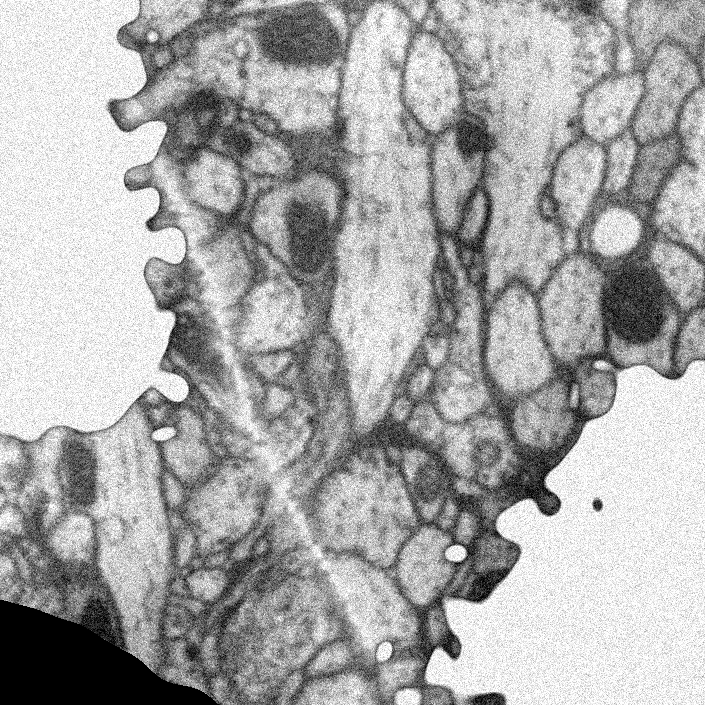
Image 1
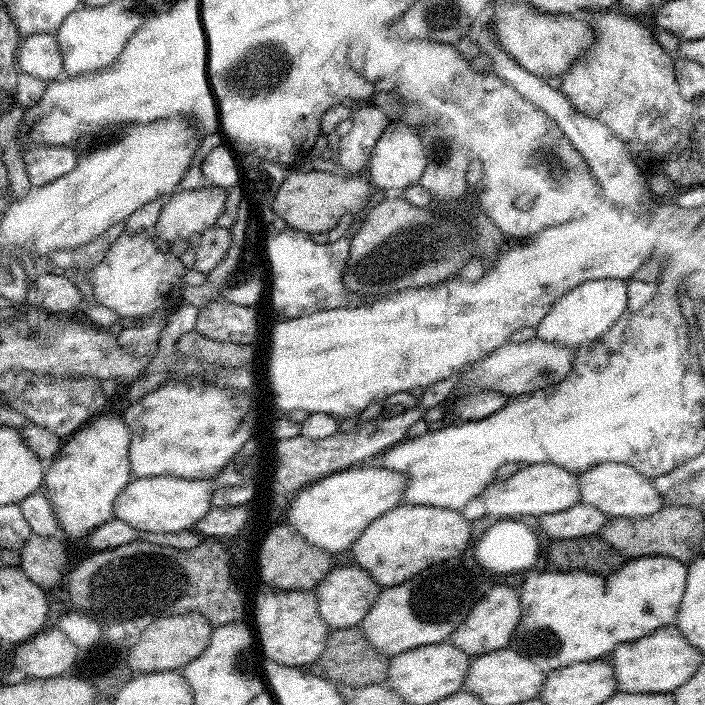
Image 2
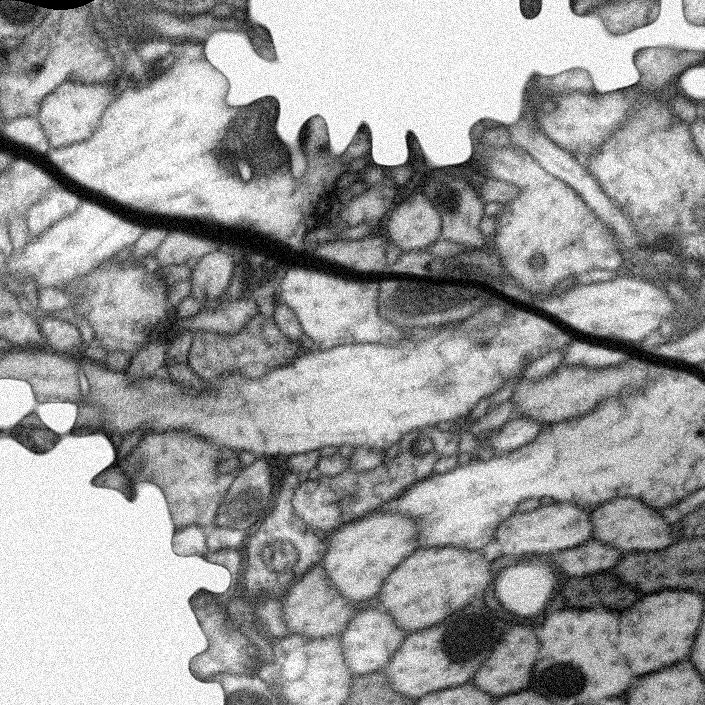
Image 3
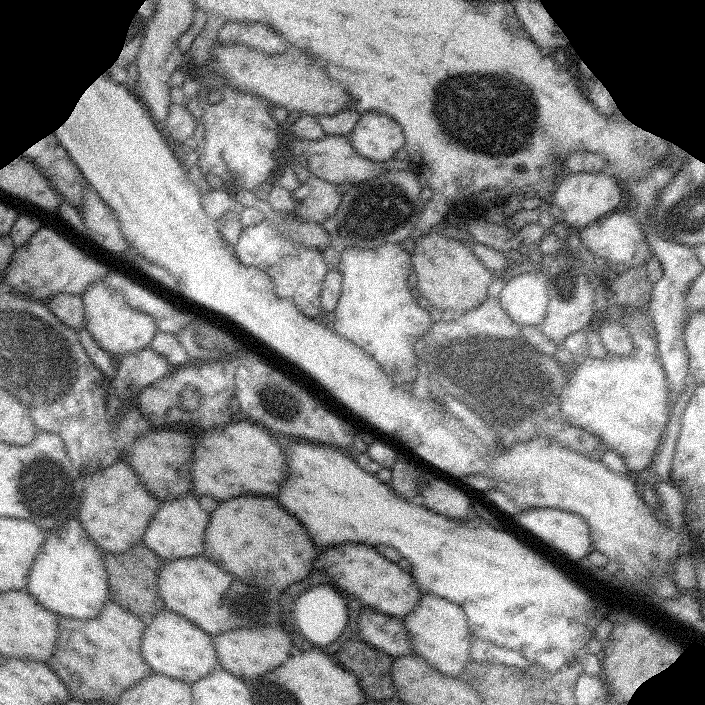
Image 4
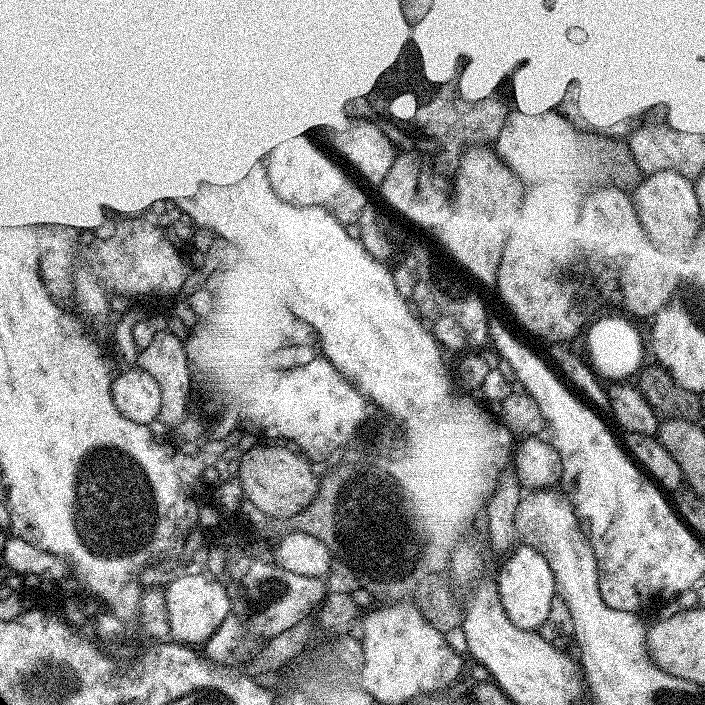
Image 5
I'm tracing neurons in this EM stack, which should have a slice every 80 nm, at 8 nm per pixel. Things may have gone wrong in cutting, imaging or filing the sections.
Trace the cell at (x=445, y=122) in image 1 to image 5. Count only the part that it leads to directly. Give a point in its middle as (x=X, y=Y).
(x=526, y=584)

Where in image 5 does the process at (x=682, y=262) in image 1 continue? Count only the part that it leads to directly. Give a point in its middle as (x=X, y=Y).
(x=649, y=277)

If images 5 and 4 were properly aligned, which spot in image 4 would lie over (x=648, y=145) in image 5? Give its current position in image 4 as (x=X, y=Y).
(x=109, y=622)

